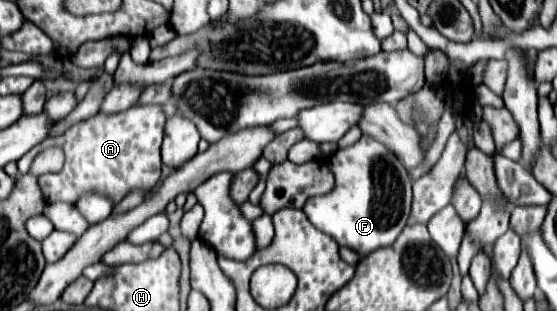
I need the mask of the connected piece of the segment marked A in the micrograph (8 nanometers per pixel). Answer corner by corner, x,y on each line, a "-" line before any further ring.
135,105
135,107
129,107
121,113
115,113
115,115
93,115
85,121
79,121
75,123
63,137
53,137
53,139
45,139
43,143
39,143
39,147
33,147
27,155
23,155
19,159
19,173
25,175
29,173
29,167
33,163
33,159
47,147
57,147
61,145
63,147
63,153
65,153
65,165
59,173
47,173
47,175
41,175
39,177
39,187
41,187
41,193
43,193
43,199
47,203
57,203
57,201
63,201
63,203
69,203
69,205
75,205
79,201
79,195
85,195
85,193
99,193
99,195
107,195
115,205
133,189
141,189
145,191
145,195
149,195
159,179
161,179
161,141
163,141
163,127
165,127
165,113
161,111
159,105

